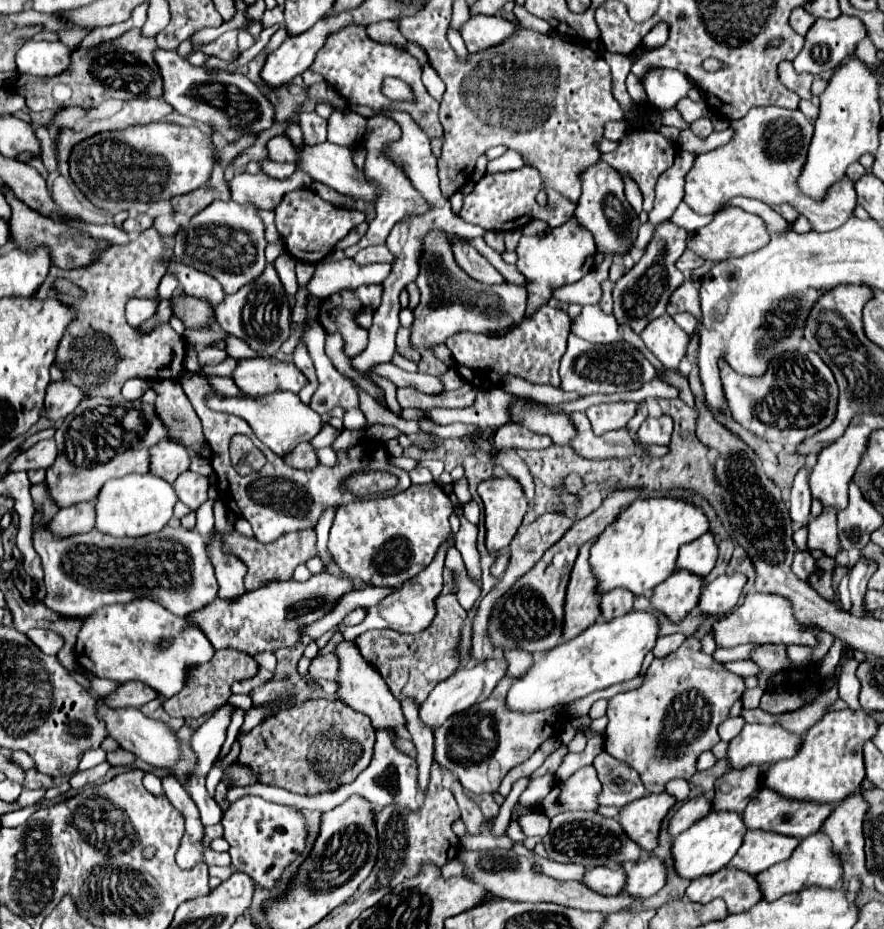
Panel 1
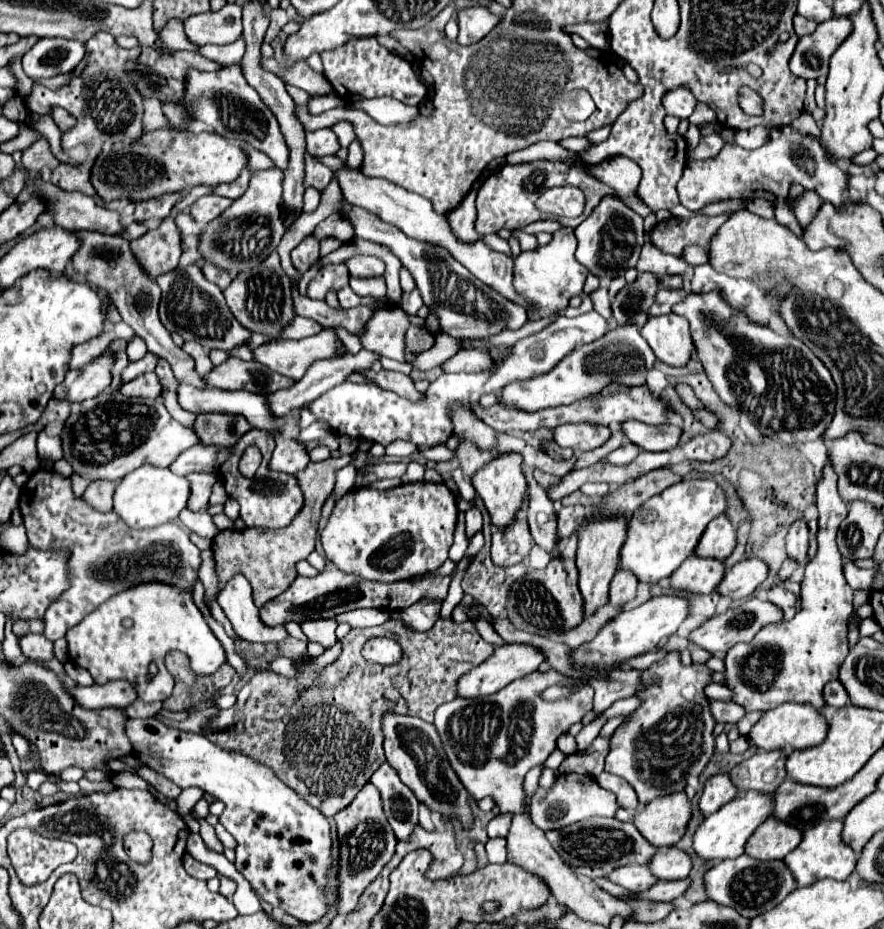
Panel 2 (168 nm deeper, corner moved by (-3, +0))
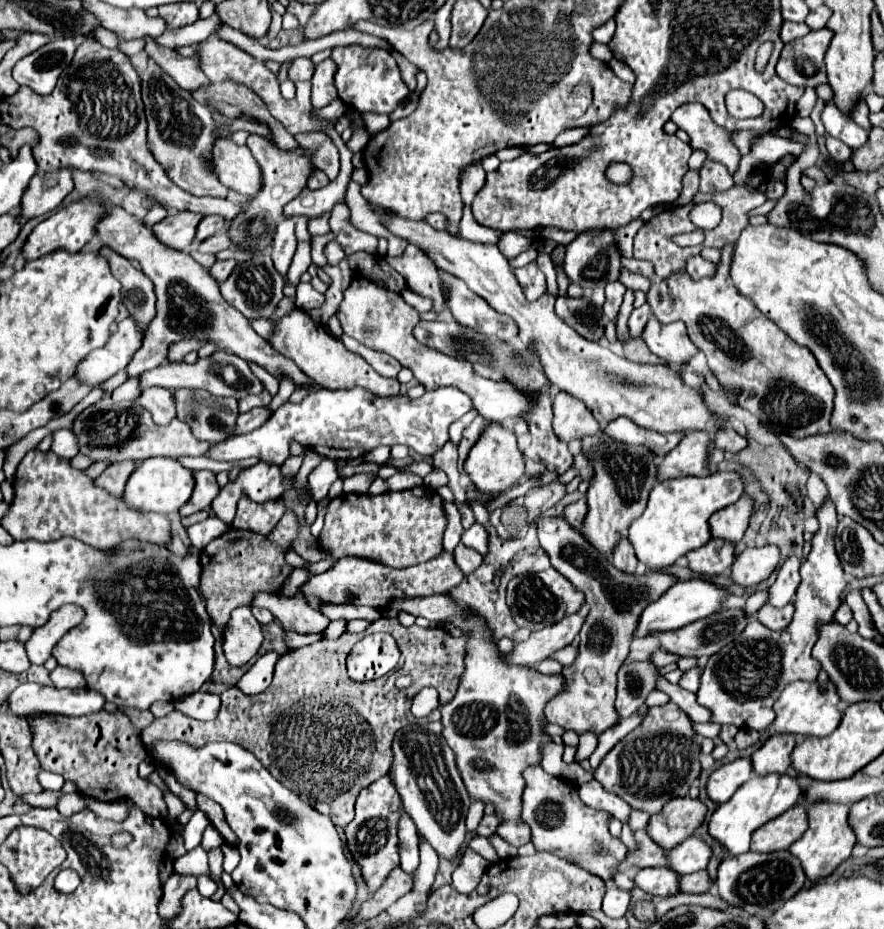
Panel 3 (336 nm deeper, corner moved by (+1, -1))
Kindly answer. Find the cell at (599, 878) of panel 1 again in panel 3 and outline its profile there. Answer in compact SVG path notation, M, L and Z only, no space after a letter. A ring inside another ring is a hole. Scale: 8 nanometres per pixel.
M668 866L662 868L642 868L636 874L636 886L648 894L670 896L680 890L680 874Z

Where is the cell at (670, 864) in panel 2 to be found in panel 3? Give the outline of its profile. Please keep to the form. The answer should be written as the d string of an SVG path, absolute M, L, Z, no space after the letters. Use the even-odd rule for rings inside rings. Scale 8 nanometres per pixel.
M690 836L676 848L668 852L672 870L678 870L678 874L692 874L698 870L704 870L712 858L712 848L696 836Z

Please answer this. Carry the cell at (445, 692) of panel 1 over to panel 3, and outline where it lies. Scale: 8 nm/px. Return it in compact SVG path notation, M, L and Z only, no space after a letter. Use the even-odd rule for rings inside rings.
M584 612L570 614L568 618L562 618L558 624L546 626L544 630L530 634L530 638L526 642L516 642L512 654L508 654L506 660L510 664L518 664L518 666L534 666L534 664L546 660L552 652L572 644L572 640L578 636L582 624L584 624Z

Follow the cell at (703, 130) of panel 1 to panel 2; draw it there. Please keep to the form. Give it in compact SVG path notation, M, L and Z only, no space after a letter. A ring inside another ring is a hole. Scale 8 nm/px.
M706 135L700 139L700 143L694 149L688 149L688 159L700 161L700 159L710 159L716 157L722 149L724 141L718 135Z

